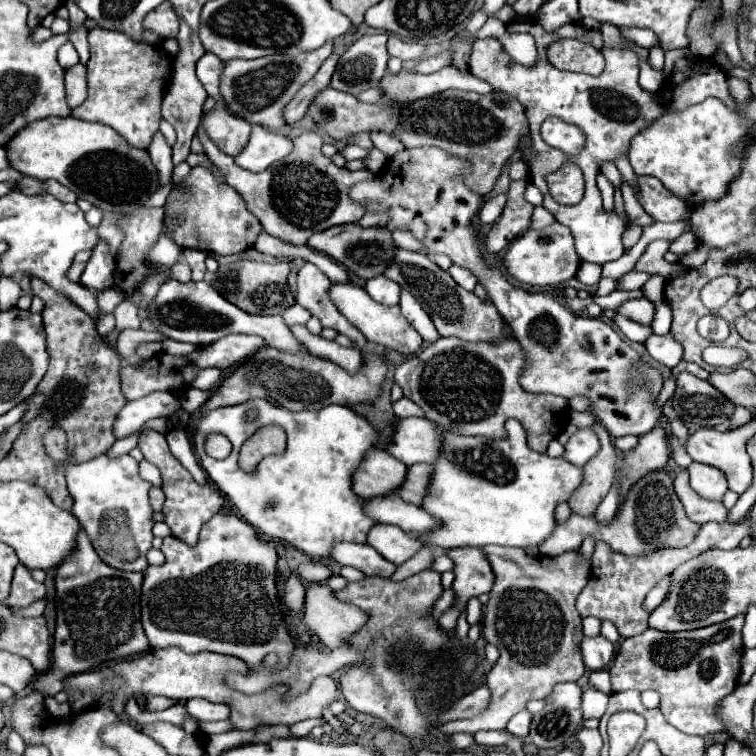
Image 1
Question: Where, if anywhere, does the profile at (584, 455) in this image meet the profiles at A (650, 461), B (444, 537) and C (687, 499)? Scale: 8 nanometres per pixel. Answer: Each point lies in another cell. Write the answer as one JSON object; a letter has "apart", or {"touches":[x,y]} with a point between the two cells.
{"A":"apart","B":{"touches":[571,463]},"C":"apart"}

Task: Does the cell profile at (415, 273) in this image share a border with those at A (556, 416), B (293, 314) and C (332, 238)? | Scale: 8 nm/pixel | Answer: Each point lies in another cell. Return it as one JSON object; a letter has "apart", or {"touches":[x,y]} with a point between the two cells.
{"A":{"touches":[474,341]},"B":"apart","C":{"touches":[391,262]}}

